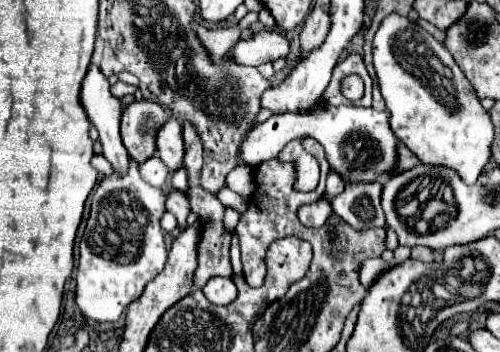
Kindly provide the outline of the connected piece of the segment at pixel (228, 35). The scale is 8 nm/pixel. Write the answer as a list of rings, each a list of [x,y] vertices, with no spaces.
[[[191,22],[193,30],[195,30],[195,36],[199,38],[201,46],[207,50],[211,62],[219,64],[223,54],[241,38],[241,28],[235,26],[235,28],[207,28],[199,22]]]

